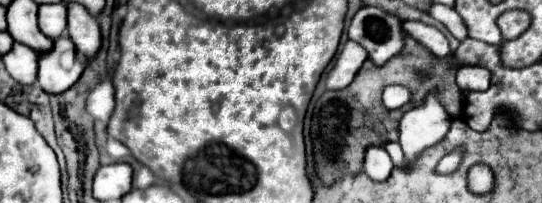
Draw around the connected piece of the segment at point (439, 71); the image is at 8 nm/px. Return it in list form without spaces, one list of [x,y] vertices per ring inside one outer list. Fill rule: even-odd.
[[[406,37],[406,47],[402,57],[392,57],[384,67],[376,67],[372,61],[366,61],[358,71],[352,85],[342,91],[326,91],[316,107],[314,107],[314,125],[312,125],[312,141],[314,141],[314,163],[316,175],[320,181],[330,187],[344,175],[356,175],[362,169],[364,153],[372,145],[386,145],[390,141],[398,141],[398,123],[406,111],[410,111],[426,93],[440,89],[444,93],[446,111],[452,117],[458,117],[464,107],[462,91],[454,85],[456,69],[452,67],[452,57],[436,59],[432,57],[420,43],[412,37]],[[388,85],[404,85],[412,91],[412,103],[390,111],[382,103],[382,91]]]

